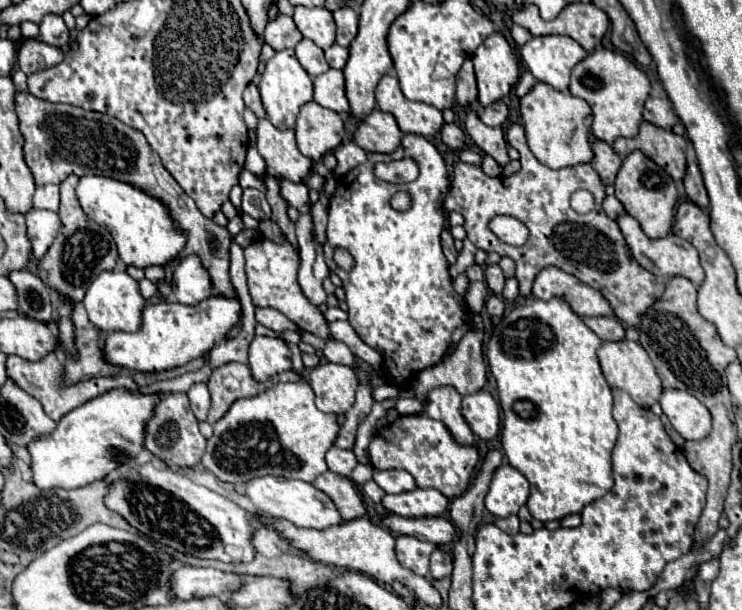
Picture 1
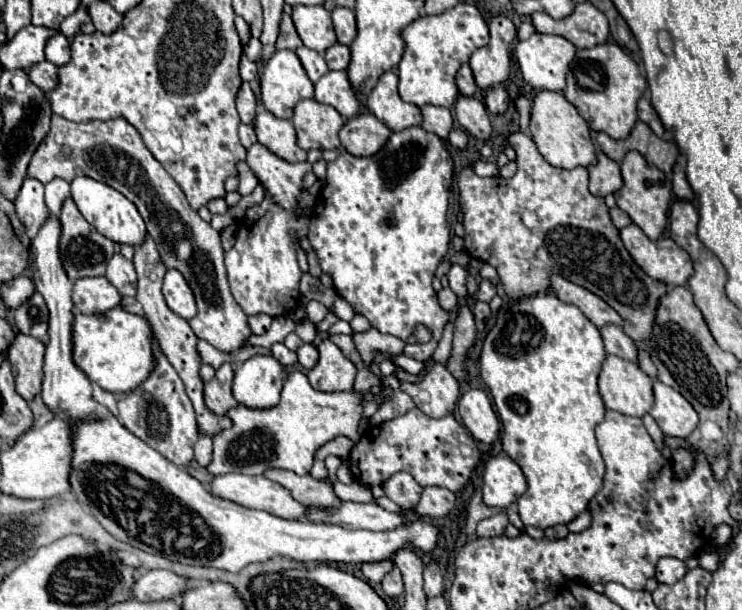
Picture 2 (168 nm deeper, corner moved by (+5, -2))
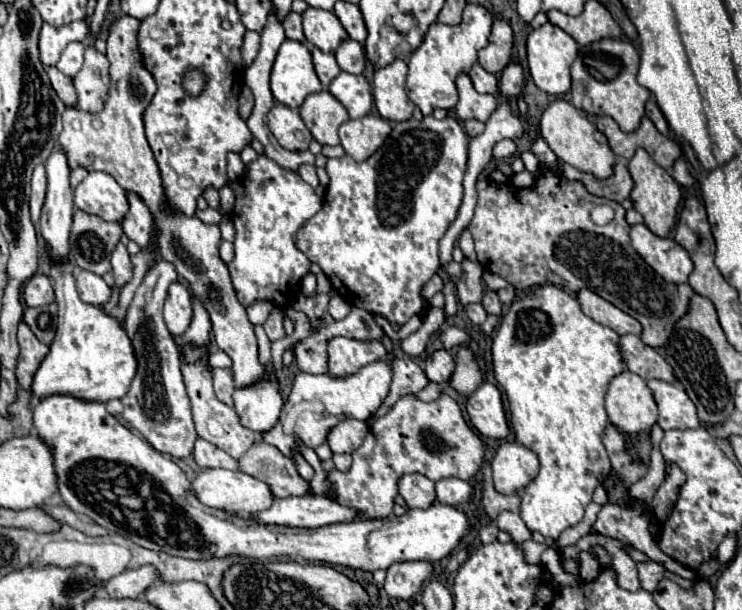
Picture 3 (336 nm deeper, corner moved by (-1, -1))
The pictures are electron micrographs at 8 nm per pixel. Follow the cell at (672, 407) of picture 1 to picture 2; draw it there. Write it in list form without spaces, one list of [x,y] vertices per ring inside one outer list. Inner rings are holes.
[[[654,381],[654,407],[650,415],[658,423],[664,435],[688,437],[698,425],[698,413],[694,407],[672,387],[662,381]]]

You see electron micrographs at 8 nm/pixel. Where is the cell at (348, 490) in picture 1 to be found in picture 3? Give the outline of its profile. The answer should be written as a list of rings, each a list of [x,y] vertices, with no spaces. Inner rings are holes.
[[[262,440],[240,458],[240,470],[266,482],[276,498],[310,494],[310,482],[298,474],[296,464]]]

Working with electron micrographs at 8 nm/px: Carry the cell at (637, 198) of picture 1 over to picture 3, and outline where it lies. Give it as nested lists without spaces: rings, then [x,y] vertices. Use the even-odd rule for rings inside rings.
[[[638,148],[634,158],[630,160],[628,164],[628,170],[630,170],[630,176],[634,180],[634,188],[630,192],[630,200],[634,204],[634,208],[642,214],[644,218],[644,224],[660,238],[666,238],[670,232],[672,232],[672,226],[676,222],[676,210],[678,210],[678,204],[680,204],[680,186],[676,184],[676,180],[664,170],[660,168],[646,150]]]

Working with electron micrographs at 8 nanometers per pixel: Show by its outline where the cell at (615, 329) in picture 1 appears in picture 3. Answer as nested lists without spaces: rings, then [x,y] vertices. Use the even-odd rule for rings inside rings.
[[[624,334],[620,336],[620,354],[626,362],[626,368],[642,378],[658,378],[658,380],[674,380],[670,364],[650,346],[646,346],[638,336]]]

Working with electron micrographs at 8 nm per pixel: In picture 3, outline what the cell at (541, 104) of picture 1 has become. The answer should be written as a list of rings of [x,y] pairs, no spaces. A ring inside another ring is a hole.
[[[556,98],[554,102],[550,102],[550,106],[542,112],[540,134],[546,140],[546,144],[550,146],[550,150],[558,156],[560,162],[566,162],[578,170],[590,172],[596,178],[608,178],[612,174],[612,166],[614,166],[616,158],[614,158],[604,134],[570,102],[566,102],[562,98]]]

